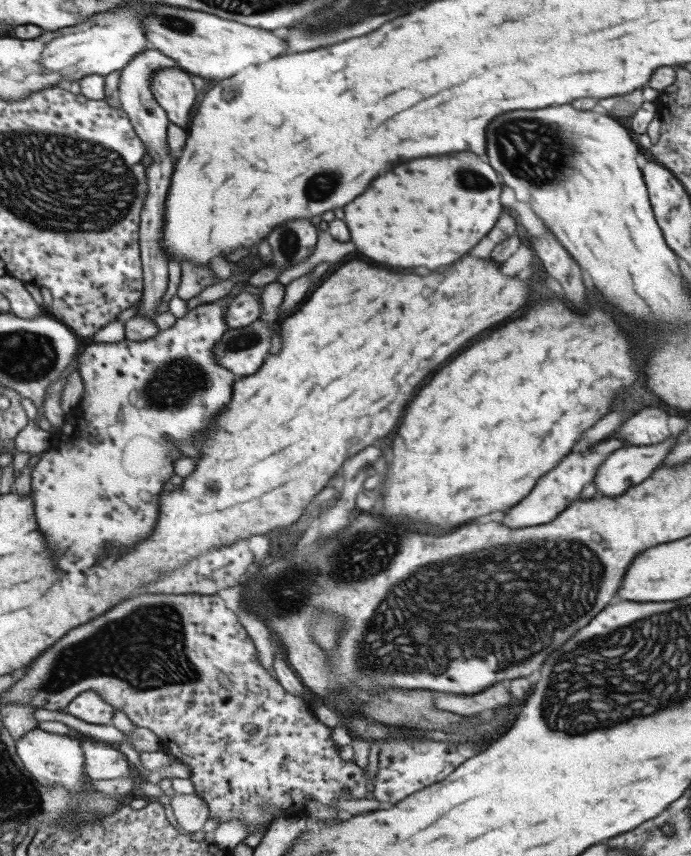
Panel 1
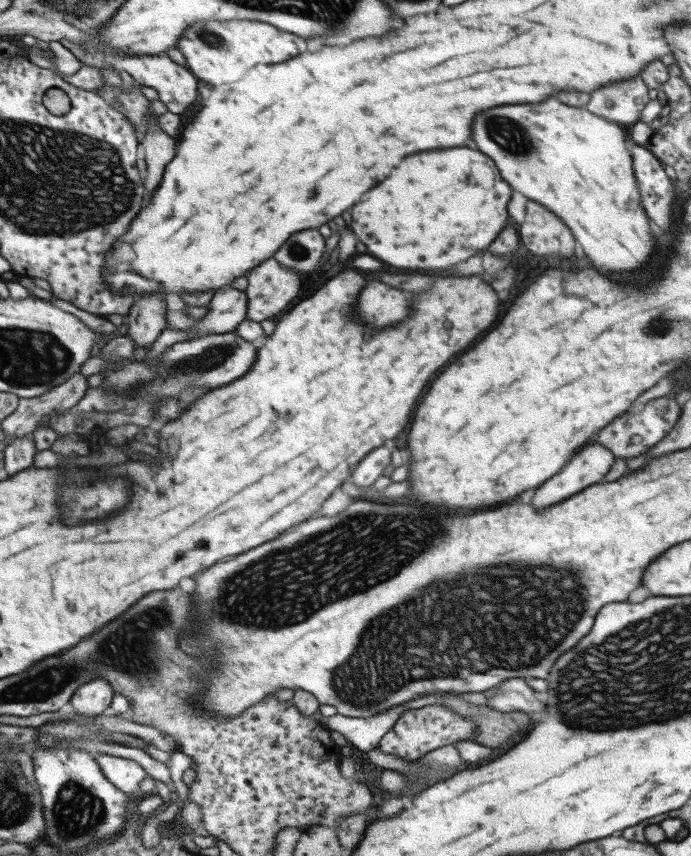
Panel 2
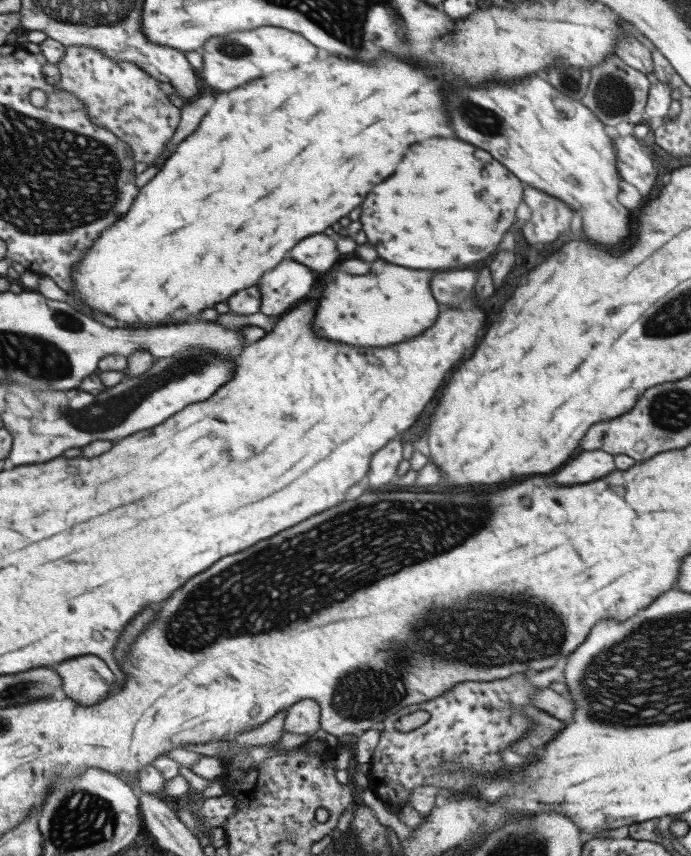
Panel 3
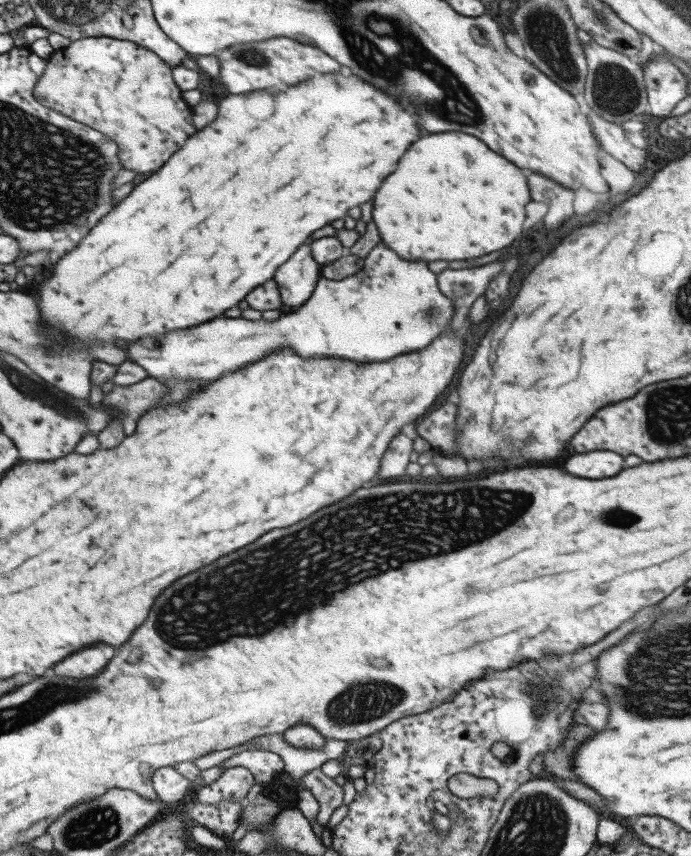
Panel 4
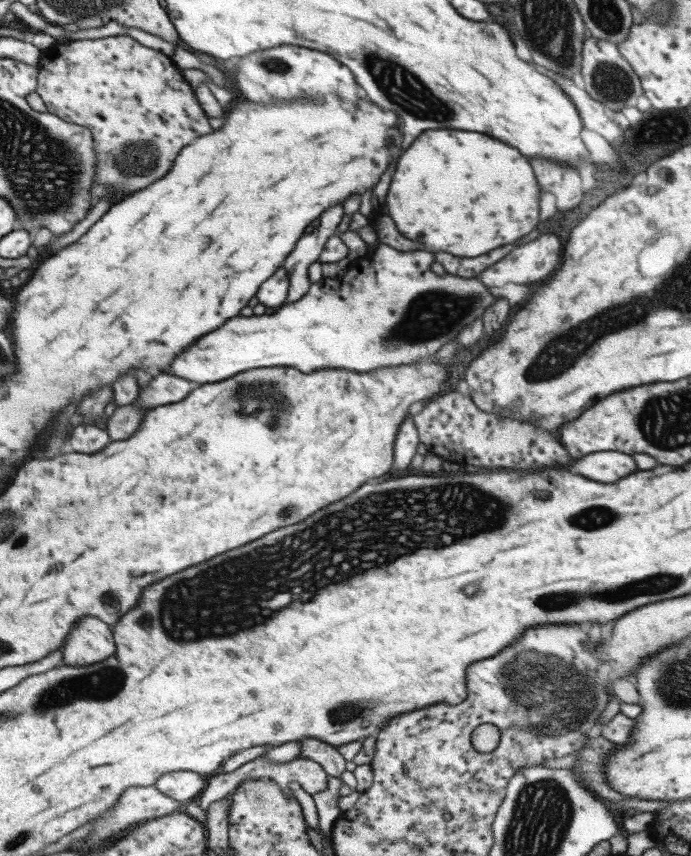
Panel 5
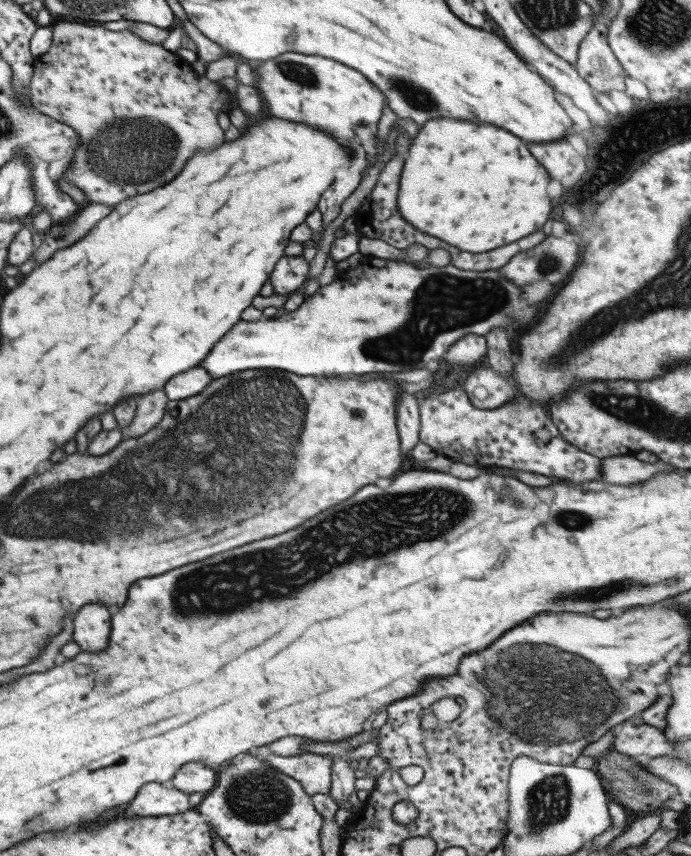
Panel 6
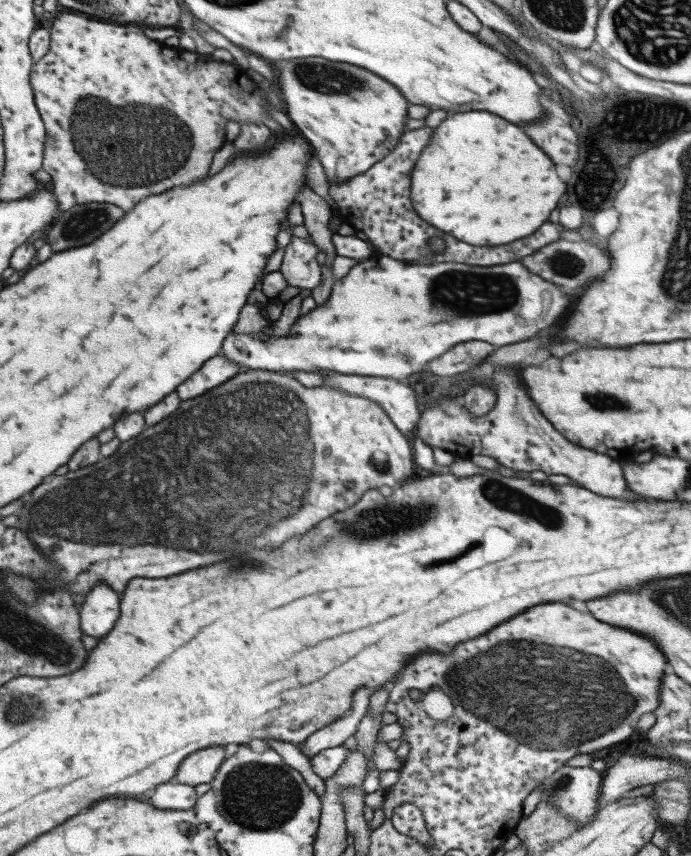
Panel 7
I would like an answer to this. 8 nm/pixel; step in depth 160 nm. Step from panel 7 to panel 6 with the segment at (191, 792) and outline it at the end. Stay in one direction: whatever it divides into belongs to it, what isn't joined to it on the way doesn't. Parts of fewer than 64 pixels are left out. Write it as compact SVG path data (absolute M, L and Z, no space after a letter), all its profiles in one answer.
M145 783L127 810L137 816L171 816L190 810L188 796L168 784Z

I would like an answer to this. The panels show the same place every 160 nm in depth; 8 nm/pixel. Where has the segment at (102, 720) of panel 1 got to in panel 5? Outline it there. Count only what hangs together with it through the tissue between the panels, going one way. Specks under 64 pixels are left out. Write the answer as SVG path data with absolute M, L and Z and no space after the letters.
M89 616L81 620L77 628L69 634L63 663L71 666L85 666L85 664L95 664L111 658L111 654L116 652L113 639L105 621Z

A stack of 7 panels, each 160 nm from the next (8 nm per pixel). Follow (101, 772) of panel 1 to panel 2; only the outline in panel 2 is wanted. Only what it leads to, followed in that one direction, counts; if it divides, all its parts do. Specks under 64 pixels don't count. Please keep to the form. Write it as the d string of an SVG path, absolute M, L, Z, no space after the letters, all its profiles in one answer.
M95 754L94 759L115 788L129 795L137 792L137 787L147 777L145 769L141 768L140 764L125 757Z

